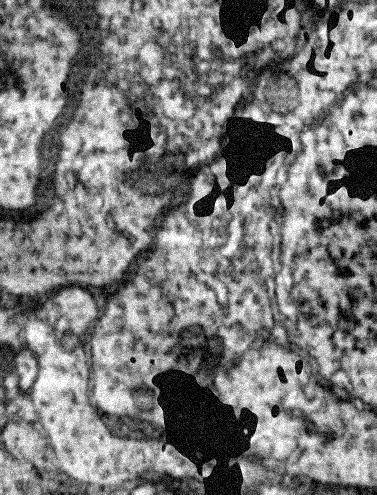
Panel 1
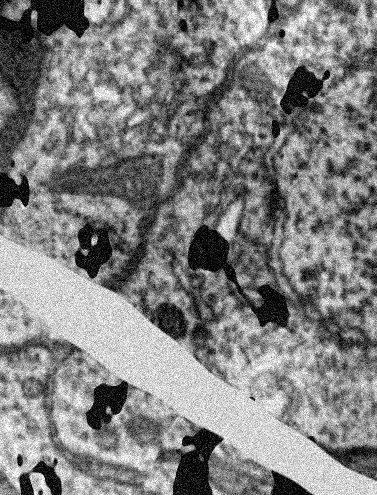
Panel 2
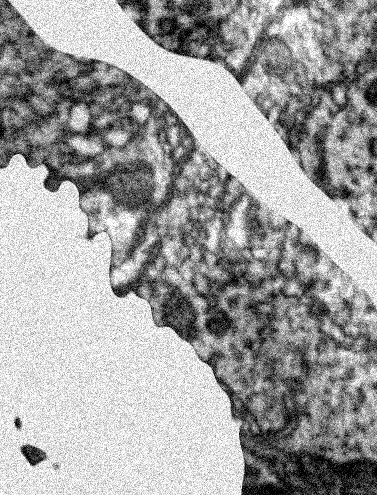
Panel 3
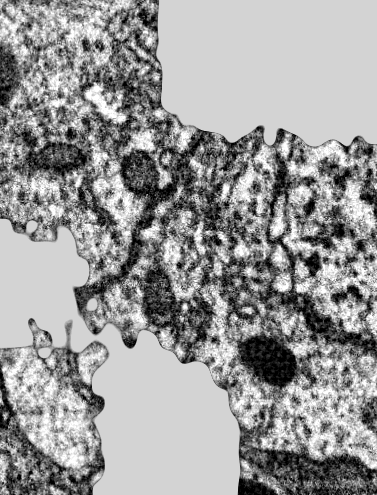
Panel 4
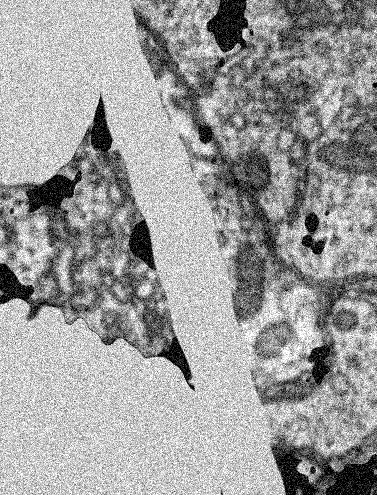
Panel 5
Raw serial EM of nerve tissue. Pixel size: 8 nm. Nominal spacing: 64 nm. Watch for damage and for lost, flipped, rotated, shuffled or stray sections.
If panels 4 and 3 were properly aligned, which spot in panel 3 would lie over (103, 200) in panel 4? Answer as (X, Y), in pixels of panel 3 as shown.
(95, 223)

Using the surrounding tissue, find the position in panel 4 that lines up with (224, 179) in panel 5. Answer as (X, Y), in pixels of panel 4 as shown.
(182, 189)

